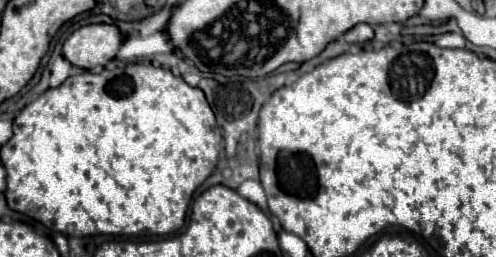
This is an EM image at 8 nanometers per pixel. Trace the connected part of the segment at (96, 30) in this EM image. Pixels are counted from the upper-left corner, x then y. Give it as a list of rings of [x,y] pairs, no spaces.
[[[86,25],[64,41],[62,55],[74,67],[94,71],[116,57],[120,43],[122,35],[114,25]]]

